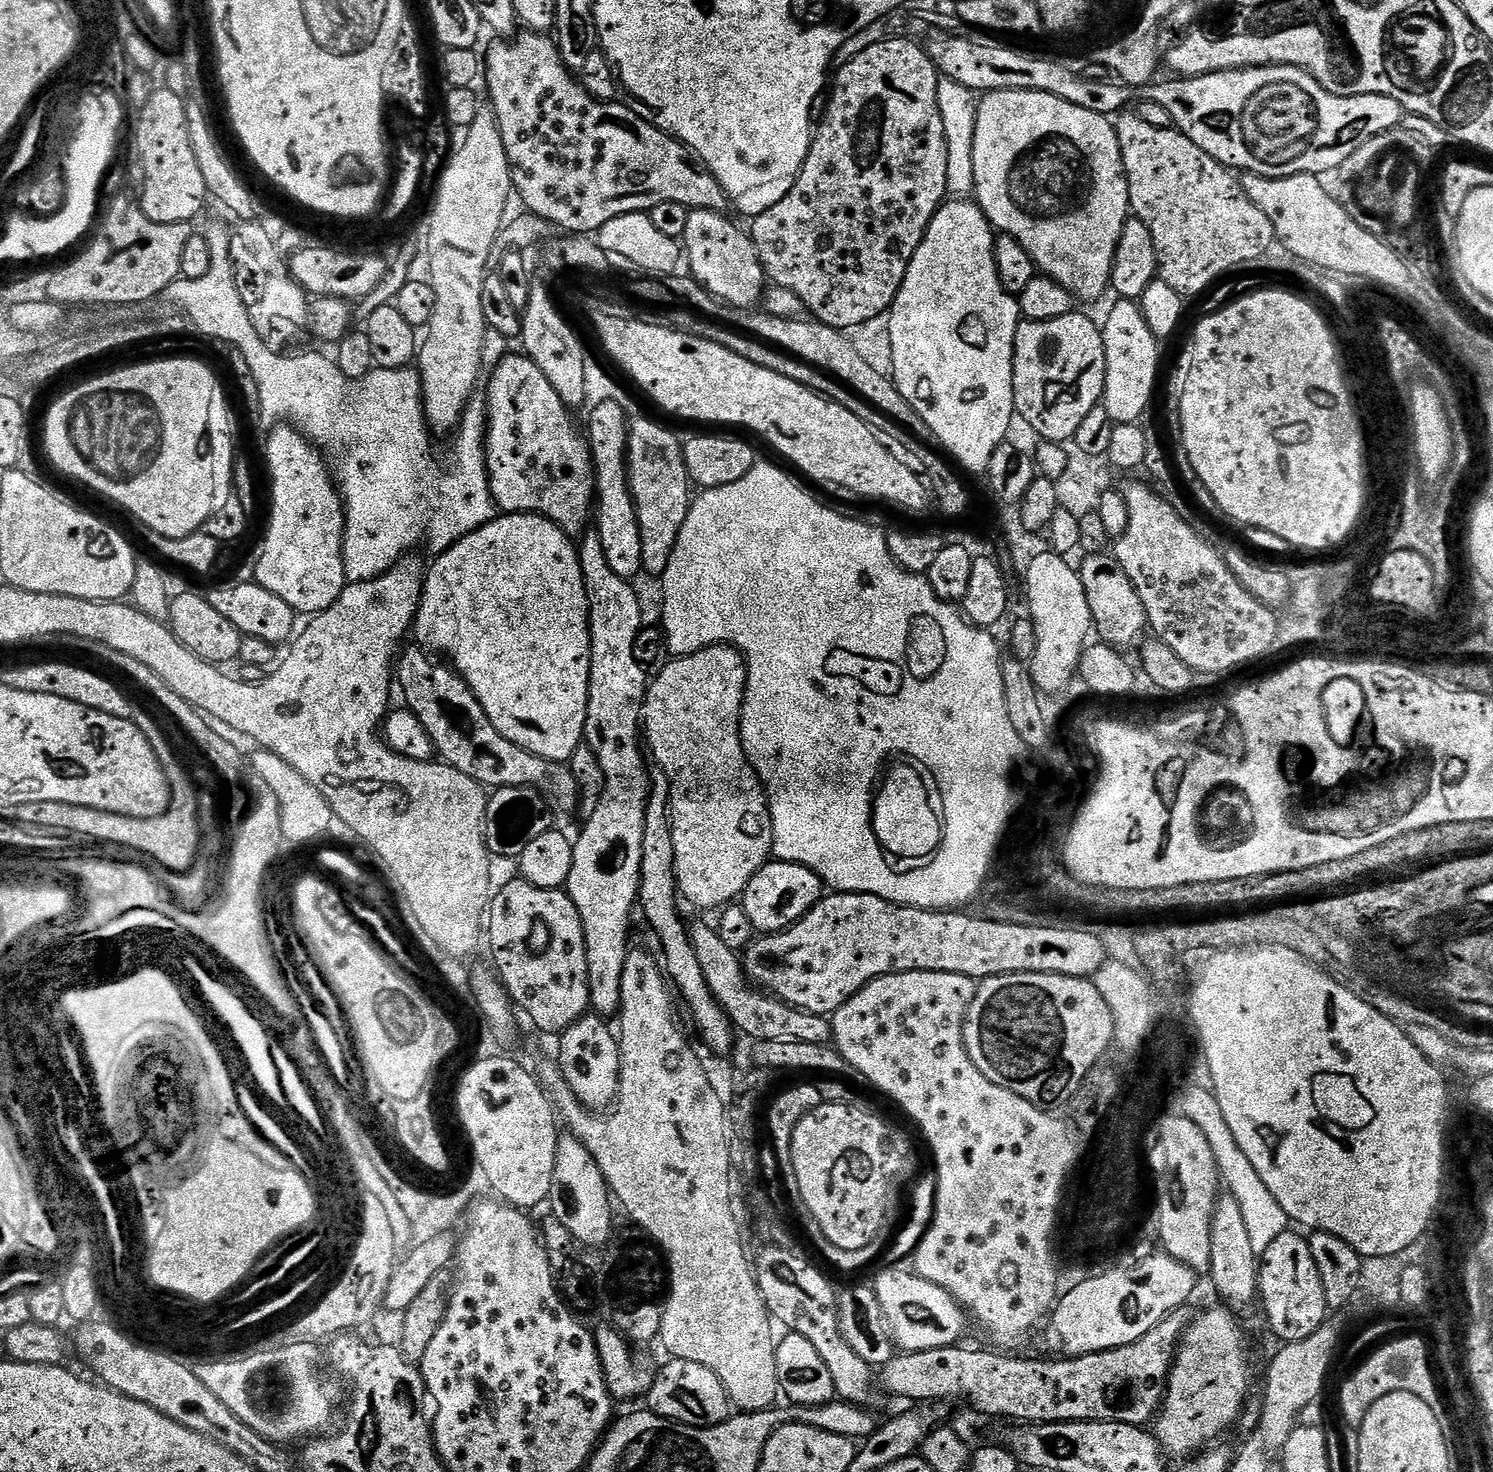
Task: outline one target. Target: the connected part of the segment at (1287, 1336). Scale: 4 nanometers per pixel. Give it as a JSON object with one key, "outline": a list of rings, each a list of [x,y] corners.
{"outline":[[[1295,1230],[1281,1234],[1274,1243],[1259,1257],[1260,1290],[1259,1303],[1264,1304],[1268,1315],[1268,1324],[1280,1342],[1293,1344],[1310,1338],[1329,1319],[1330,1309],[1326,1294],[1322,1290],[1322,1274],[1314,1263],[1314,1254],[1310,1254],[1307,1239],[1299,1236]]]}

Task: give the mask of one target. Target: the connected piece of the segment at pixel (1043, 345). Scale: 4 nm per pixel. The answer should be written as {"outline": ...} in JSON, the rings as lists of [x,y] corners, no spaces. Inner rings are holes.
{"outline":[[[1079,310],[1049,320],[1021,319],[1014,350],[1014,402],[1019,419],[1024,419],[1042,439],[1055,442],[1073,439],[1086,414],[1090,414],[1090,410],[1097,408],[1103,401],[1105,382],[1104,333],[1097,321],[1095,324]]]}

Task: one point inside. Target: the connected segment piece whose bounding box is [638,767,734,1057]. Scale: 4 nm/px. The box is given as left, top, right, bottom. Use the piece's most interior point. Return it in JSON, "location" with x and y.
{"location":[658,893]}

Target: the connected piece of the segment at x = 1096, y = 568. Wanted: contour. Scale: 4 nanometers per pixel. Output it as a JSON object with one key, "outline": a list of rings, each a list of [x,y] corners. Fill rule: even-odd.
{"outline":[[[1099,552],[1093,556],[1085,555],[1083,559],[1078,564],[1078,571],[1086,590],[1086,602],[1090,602],[1092,623],[1095,631],[1100,631],[1099,639],[1119,650],[1127,650],[1131,644],[1139,645],[1145,639],[1148,619],[1142,598],[1138,598],[1138,590],[1134,590],[1134,582],[1126,578],[1126,570],[1122,570],[1115,555]]]}

